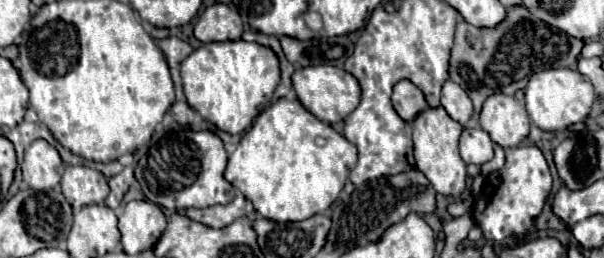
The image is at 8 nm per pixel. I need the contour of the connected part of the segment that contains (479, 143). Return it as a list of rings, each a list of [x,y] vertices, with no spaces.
[[[481,127],[463,129],[459,141],[459,153],[467,165],[469,163],[483,165],[493,159],[493,141]]]

